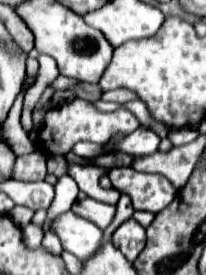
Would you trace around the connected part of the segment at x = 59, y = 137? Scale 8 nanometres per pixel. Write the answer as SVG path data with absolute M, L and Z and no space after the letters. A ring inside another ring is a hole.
M76 98L74 102L64 104L60 108L52 108L46 114L44 128L38 136L38 146L48 148L48 152L52 152L52 154L68 154L70 148L80 140L94 142L94 144L106 144L112 138L112 134L116 134L116 132L130 134L136 128L138 128L138 120L132 112L116 110L116 112L106 114L106 112L98 112L90 102L86 102L82 98Z

